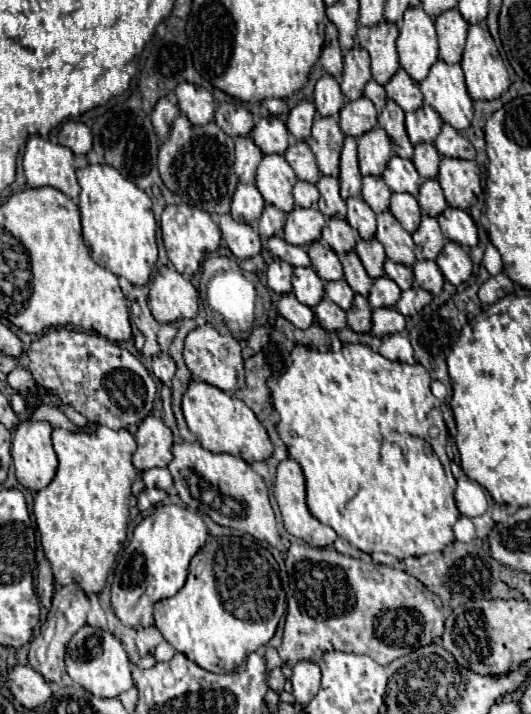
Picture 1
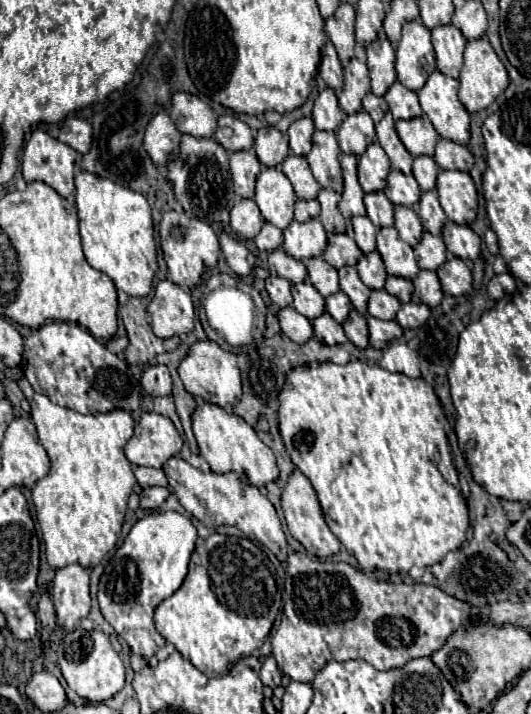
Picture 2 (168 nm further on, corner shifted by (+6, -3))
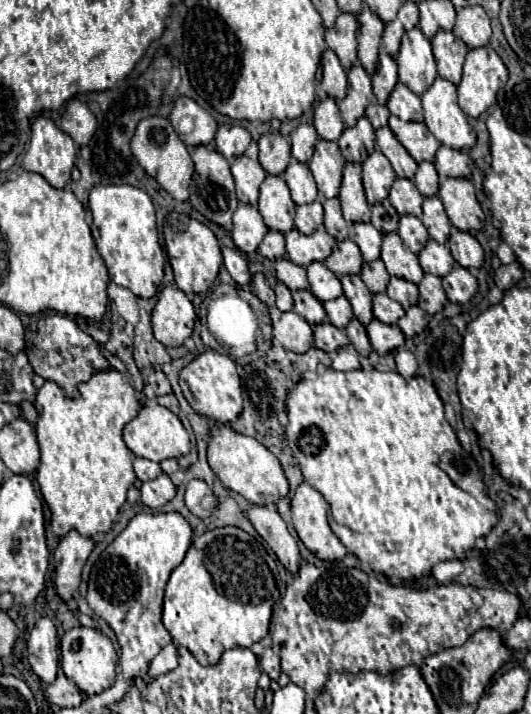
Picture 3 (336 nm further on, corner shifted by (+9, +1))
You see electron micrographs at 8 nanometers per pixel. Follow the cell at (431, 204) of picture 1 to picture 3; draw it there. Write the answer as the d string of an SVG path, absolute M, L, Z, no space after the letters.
M436 195L424 197L422 223L426 225L432 239L436 239L438 243L446 243L446 239L450 235L450 219L448 219L448 215L444 211L442 201Z

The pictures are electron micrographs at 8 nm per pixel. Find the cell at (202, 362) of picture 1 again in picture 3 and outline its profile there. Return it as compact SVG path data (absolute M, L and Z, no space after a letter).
M206 349L180 371L180 387L182 387L186 401L200 415L208 419L230 423L242 411L242 389L240 389L240 377L236 371L236 363L228 355L222 355L214 349Z

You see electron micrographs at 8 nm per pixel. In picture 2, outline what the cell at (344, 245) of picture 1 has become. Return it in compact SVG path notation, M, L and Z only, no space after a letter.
M339 233L339 235L329 235L329 245L323 253L323 259L331 267L341 269L341 267L347 267L347 265L357 265L361 255L363 253L357 247L357 243L349 235Z

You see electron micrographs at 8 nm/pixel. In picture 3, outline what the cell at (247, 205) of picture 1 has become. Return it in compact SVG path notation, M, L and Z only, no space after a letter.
M240 203L238 209L234 211L234 227L232 227L232 239L236 247L244 253L256 251L266 231L268 227L264 225L262 215L258 213L258 207Z

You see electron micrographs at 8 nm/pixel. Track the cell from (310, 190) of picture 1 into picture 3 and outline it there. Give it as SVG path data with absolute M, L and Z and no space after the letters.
M314 201L310 205L298 205L294 213L294 225L300 233L312 233L322 227L322 203Z

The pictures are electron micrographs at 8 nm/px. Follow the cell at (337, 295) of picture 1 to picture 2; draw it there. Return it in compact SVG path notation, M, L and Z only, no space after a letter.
M339 291L325 299L325 309L337 323L343 323L351 311L351 301L347 299L347 295L343 291Z

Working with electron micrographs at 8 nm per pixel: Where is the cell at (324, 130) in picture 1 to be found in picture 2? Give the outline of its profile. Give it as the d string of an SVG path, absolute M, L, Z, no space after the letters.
M317 131L313 135L313 149L307 155L307 163L323 189L331 189L341 193L343 191L343 175L339 165L341 149L337 143L335 133Z

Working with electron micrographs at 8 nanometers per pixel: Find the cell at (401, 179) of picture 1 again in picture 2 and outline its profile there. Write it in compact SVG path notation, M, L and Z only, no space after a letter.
M391 171L387 177L387 187L385 187L385 195L395 203L395 205L403 205L403 207L413 207L419 203L421 197L421 189L415 181L415 177L407 177L407 175L399 175L399 171Z

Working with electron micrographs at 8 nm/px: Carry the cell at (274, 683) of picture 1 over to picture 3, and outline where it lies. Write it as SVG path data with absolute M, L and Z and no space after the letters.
M266 649L264 655L260 655L260 667L270 679L278 679L278 675L280 675L280 657L272 649Z

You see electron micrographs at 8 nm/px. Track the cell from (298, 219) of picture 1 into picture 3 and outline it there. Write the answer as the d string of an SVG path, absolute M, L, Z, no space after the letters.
M322 227L310 235L292 229L284 233L284 237L286 237L288 259L302 267L310 265L312 261L324 261L332 253L332 247L336 243L336 239L332 239L332 235L328 235Z

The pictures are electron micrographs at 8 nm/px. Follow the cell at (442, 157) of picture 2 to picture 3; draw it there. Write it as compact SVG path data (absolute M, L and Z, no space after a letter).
M440 145L434 165L442 179L444 177L470 177L472 169L474 169L474 161L470 159L468 151L452 149L446 145Z

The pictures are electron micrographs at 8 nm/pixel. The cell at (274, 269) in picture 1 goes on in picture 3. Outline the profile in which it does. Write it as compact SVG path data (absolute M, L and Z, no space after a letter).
M276 283L274 287L274 293L276 293L276 307L280 311L290 311L292 309L292 295L288 291L288 287L284 287L284 283Z

